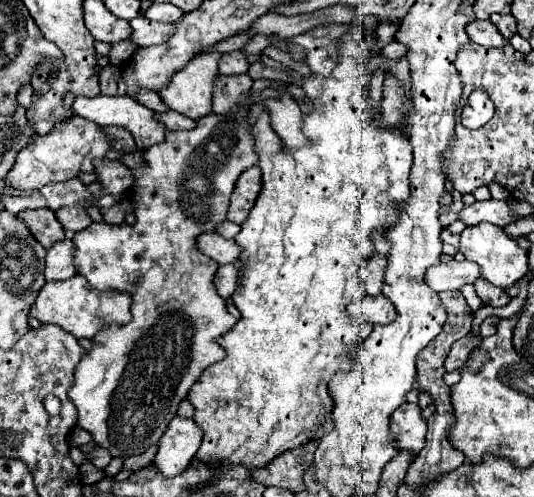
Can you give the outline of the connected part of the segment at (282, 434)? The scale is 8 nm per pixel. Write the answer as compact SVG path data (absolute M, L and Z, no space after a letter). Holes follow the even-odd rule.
M360 16L360 20L362 20L362 22L360 22L360 26L354 26L354 30L350 30L350 34L346 34L346 36L344 36L344 38L342 38L342 48L340 48L340 62L338 62L338 66L336 66L336 68L334 68L334 72L332 72L332 74L330 74L330 76L328 76L328 78L324 78L324 76L318 76L318 74L316 74L316 76L312 76L312 78L308 78L308 80L306 80L306 82L304 82L304 90L306 90L306 94L308 94L308 96L310 96L310 98L312 98L312 100L314 100L314 108L316 108L316 110L314 110L314 112L312 112L312 114L310 114L310 116L306 116L306 118L304 118L304 124L302 124L302 132L304 132L304 136L306 136L306 138L308 138L308 140L310 140L310 144L306 144L306 146L302 146L302 148L298 148L298 150L292 150L292 152L286 152L286 150L284 150L284 148L282 148L282 142L280 142L280 138L278 138L278 136L276 136L276 132L274 132L274 130L272 130L272 128L270 128L270 122L268 122L268 114L266 114L266 112L262 112L262 114L260 114L260 116L258 116L258 122L256 122L256 126L254 126L254 130L252 130L252 134L254 134L254 140L256 140L256 154L258 154L258 158L260 158L260 164L258 164L258 166L260 166L260 168L262 168L262 190L260 190L260 194L258 194L258 198L256 198L256 204L254 204L254 208L252 208L252 212L250 212L250 216L248 216L248 220L246 220L246 222L244 222L244 224L242 224L242 230L240 230L240 234L238 234L238 236L236 236L236 238L234 238L234 240L236 240L236 244L238 244L238 246L240 246L240 248L242 248L242 254L240 254L240 262L242 262L242 264L244 264L244 268L242 268L242 278L240 278L240 286L238 286L238 288L236 288L236 290L234 290L234 294L232 294L232 300L234 300L234 304L236 304L236 308L238 308L238 310L240 310L240 314L242 314L242 318L240 318L240 320L238 320L238 322L236 322L236 326L234 326L234 328L230 328L230 332L226 332L226 334L222 334L222 336L220 336L220 338L218 338L218 344L220 344L220 346L222 346L222 348L224 348L224 352L226 352L226 356L224 356L224 360L220 360L220 362L216 362L216 364L212 364L212 366L210 366L210 368L206 368L206 370L204 370L204 374L202 374L202 376L200 376L200 380L198 380L198 382L196 382L196 384L194 384L194 386L192 386L192 388L190 388L190 394L188 394L188 400L190 400L190 402L192 402L192 404L194 404L194 408L196 408L196 414L194 414L194 422L196 422L196 424L198 424L198 426L200 426L200 428L202 428L202 432L204 432L204 436L202 436L202 444L200 444L200 450L198 450L198 452L196 452L196 456L194 456L194 462L202 462L202 464L208 464L208 466L218 466L218 464L230 464L230 466L238 466L238 464L240 464L240 466L244 466L244 468L248 468L248 470L254 470L254 468L262 468L262 466L266 466L266 464L270 464L270 460L274 460L274 458L276 458L276 456L280 456L280 454L282 454L282 452L286 452L286 450L292 450L292 448L296 448L296 446L302 446L302 444L306 444L306 442L310 442L310 440L322 440L322 436L326 436L326 432L330 432L330 428L334 428L334 422L332 422L332 420L330 420L330 414L332 414L332 398L330 398L330 394L328 394L328 382L330 382L330 378L332 378L332 376L334 376L334 374L336 374L336 372L338 372L338 370L348 370L348 368L350 368L350 350L352 350L352 348L354 348L354 346L356 346L356 344L360 344L360 342L362 342L362 334L360 334L360 332L362 332L362 325L363 325L363 324L364 324L364 323L369 323L369 324L370 324L370 322L366 322L366 320L362 320L362 318L356 318L356 316L352 316L352 314L350 314L350 312L348 312L348 310L346 310L346 306L348 306L348 304L350 304L350 302L354 302L354 300L360 300L360 298L362 298L362 296L366 296L366 292L364 292L364 284L362 284L362 282L360 282L360 278L358 278L358 276L356 276L356 274L358 274L358 270L360 270L360 268L362 268L362 266L364 266L364 264L366 264L366 260L368 260L368 256L370 256L370 254L372 254L372 252L374 252L374 242L372 242L372 238L370 238L370 232L372 232L372 230L382 230L382 228L384 228L384 224L388 224L388 222L394 222L394 220L396 220L396 216L398 216L398 212L400 212L400 206L398 206L398 200L406 200L406 196L410 196L410 178L408 178L408 176L410 176L410 166L412 166L412 152L410 152L410 142L408 142L408 138L406 138L406 136L402 136L402 132L396 132L396 130L388 130L388 128L380 128L380 108L372 108L372 106L370 106L370 98L368 98L368 82L370 82L370 78L372 78L372 70L374 70L374 68L376 68L376 66L384 66L384 70L386 70L386 72L390 72L390 74L392 74L392 76L396 76L396 78L398 78L398 80L402 80L402 82L404 82L404 84L410 84L410 74L408 74L408 64L406 64L406 60L386 60L386 58L384 58L384 56L382 56L382 54L378 54L378 56L372 56L372 58L368 58L368 54L370 54L370 48L372 48L372 46L374 46L374 34L372 34L372 32L374 32L374 28L376 28L376 24L378 24L378 18L376 18L376 16ZM362 64L366 64L366 70L364 70L364 72L362 72L362 68L360 68L360 66L362 66Z

